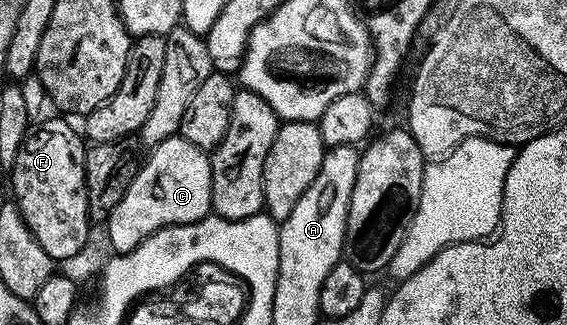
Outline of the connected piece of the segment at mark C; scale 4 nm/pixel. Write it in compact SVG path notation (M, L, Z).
M171 138L157 144L149 155L104 223L106 236L118 254L136 250L142 240L161 228L194 224L212 212L212 170L208 153L200 150L200 146L192 146L192 142Z

